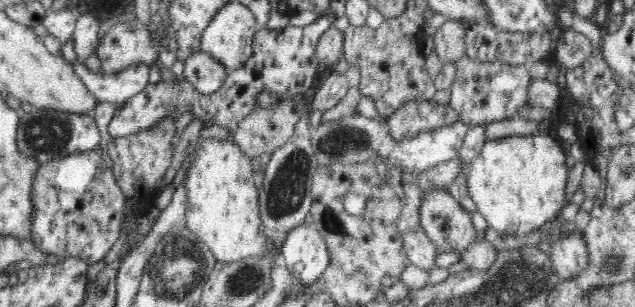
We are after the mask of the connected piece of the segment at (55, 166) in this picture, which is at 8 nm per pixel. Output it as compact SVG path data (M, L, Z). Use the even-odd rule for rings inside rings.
M97 150L41 161L32 186L30 240L47 256L78 258L89 266L103 260L119 238L127 198L118 187L109 161Z

